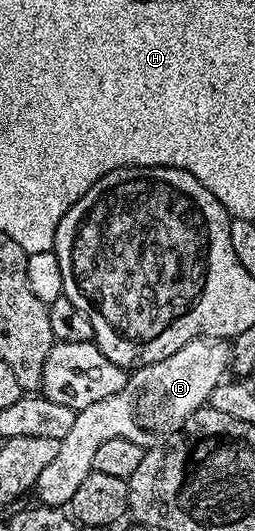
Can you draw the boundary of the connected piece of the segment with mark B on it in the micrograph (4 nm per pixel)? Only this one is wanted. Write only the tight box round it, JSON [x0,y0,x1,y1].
[37,336,231,508]

